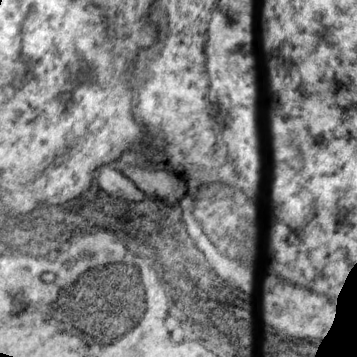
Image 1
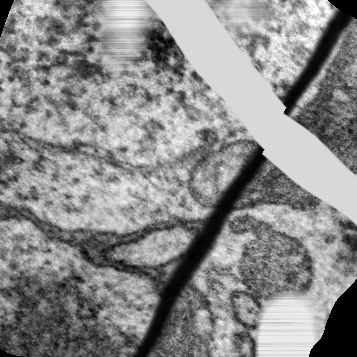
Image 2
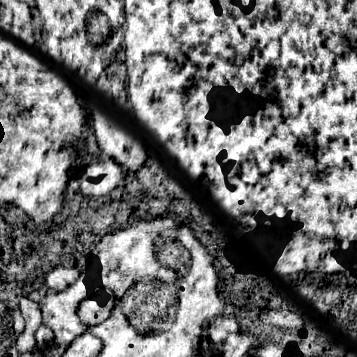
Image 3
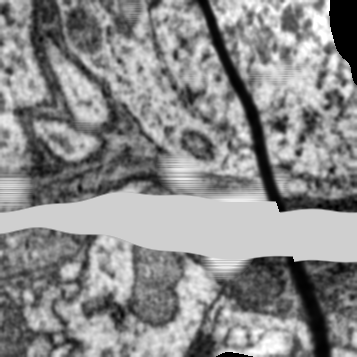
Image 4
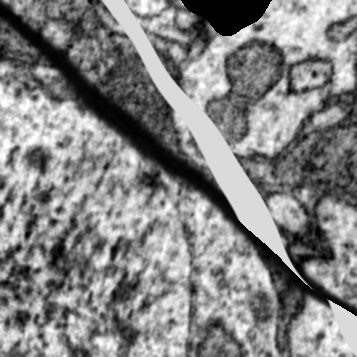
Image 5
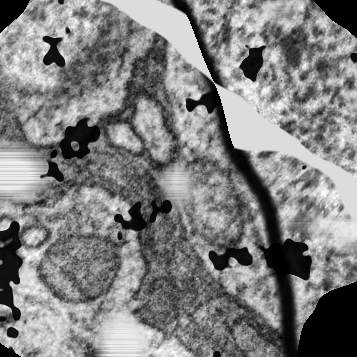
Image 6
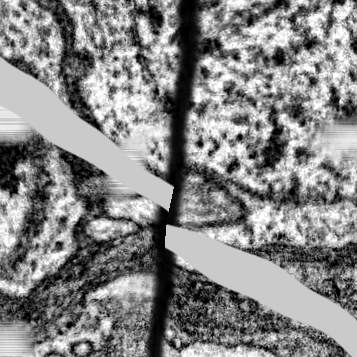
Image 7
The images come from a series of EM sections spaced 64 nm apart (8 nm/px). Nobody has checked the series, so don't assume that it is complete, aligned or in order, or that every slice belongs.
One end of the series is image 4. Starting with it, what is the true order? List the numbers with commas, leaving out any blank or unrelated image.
4, 5, 3, 2, 6, 7, 1

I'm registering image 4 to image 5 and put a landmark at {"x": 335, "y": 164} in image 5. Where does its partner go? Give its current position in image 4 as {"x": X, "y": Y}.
{"x": 42, "y": 233}

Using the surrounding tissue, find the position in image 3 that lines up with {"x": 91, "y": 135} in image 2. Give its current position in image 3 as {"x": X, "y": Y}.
{"x": 151, "y": 89}

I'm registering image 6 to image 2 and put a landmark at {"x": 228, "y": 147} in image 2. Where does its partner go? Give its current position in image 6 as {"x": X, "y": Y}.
{"x": 232, "y": 198}

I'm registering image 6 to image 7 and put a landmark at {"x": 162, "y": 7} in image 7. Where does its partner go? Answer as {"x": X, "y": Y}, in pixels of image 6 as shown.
{"x": 269, "y": 1}

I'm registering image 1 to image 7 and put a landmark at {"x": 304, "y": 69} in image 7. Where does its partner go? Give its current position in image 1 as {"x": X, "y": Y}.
{"x": 333, "y": 160}

